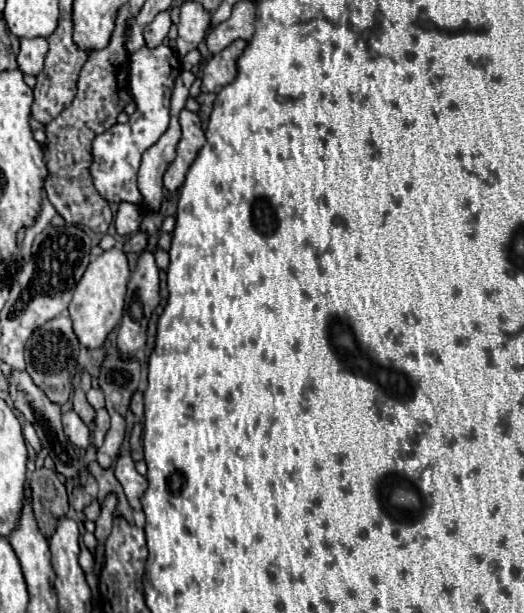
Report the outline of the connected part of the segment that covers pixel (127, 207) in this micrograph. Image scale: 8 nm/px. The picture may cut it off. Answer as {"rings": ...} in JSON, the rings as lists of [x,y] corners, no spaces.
{"rings":[[[127,202],[119,204],[117,216],[115,216],[115,228],[117,228],[117,234],[119,234],[119,236],[129,236],[129,234],[139,232],[141,218],[143,218],[143,212],[141,212],[139,206],[127,204]]]}

